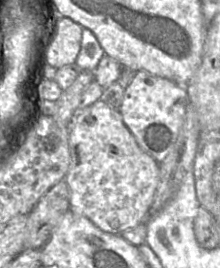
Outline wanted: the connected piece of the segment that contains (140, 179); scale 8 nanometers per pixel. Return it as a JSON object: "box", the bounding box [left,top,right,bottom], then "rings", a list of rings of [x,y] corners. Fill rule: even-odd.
{"box":[65,100,160,235],"rings":[[[103,100],[79,109],[70,124],[68,145],[70,161],[65,181],[69,188],[69,210],[72,213],[88,218],[106,233],[119,235],[147,222],[159,184],[160,163],[139,147],[118,109]]]}

